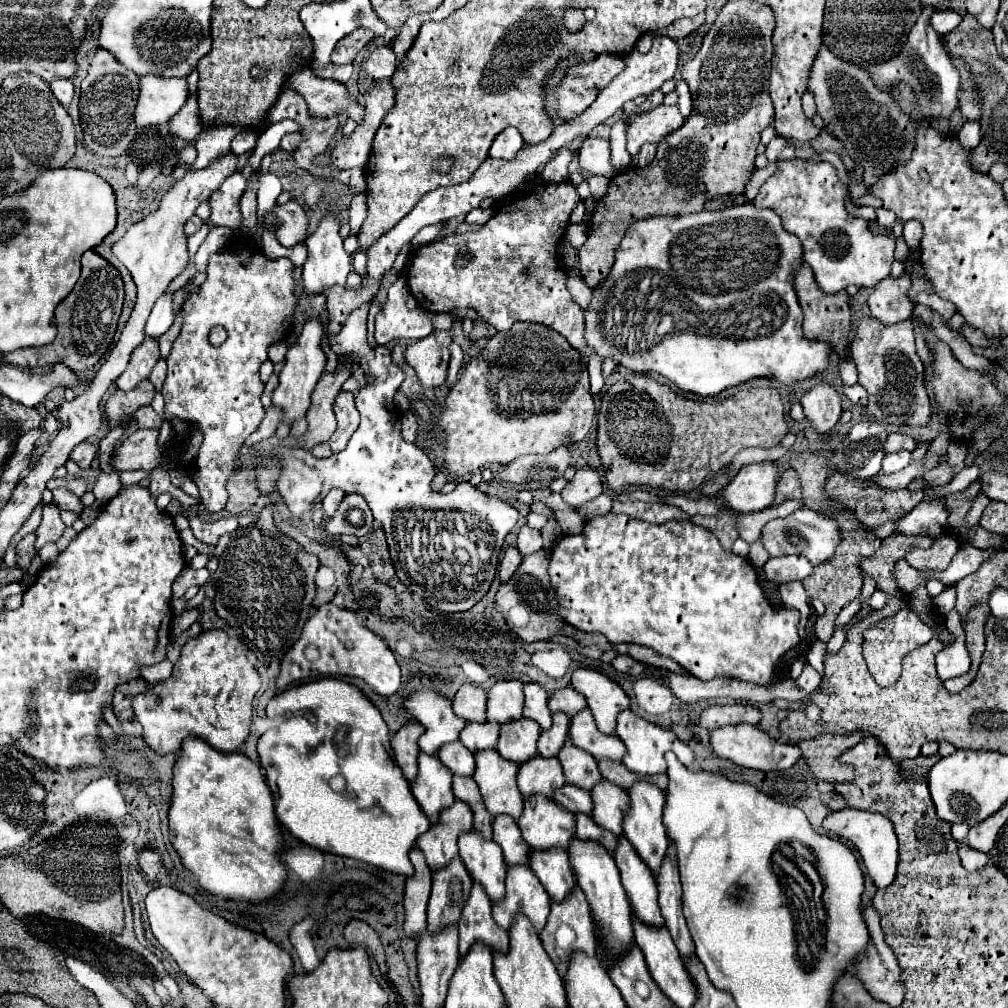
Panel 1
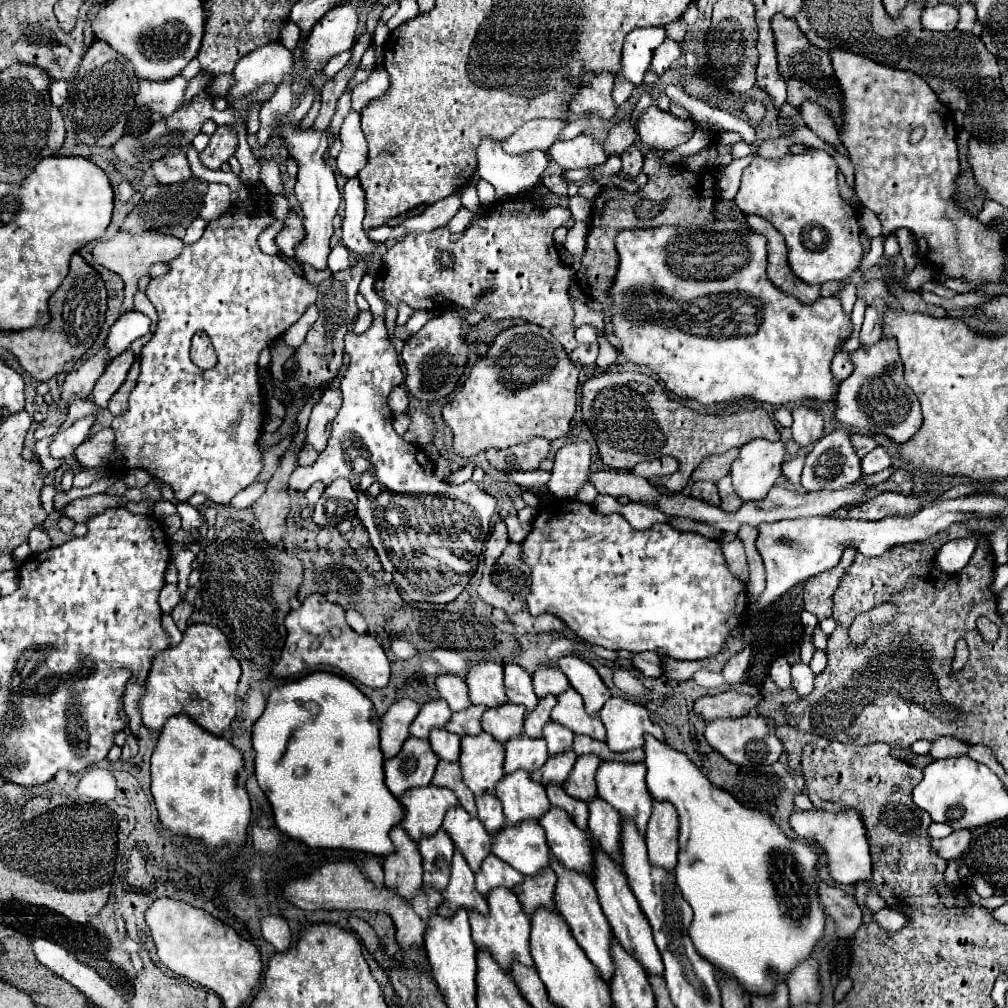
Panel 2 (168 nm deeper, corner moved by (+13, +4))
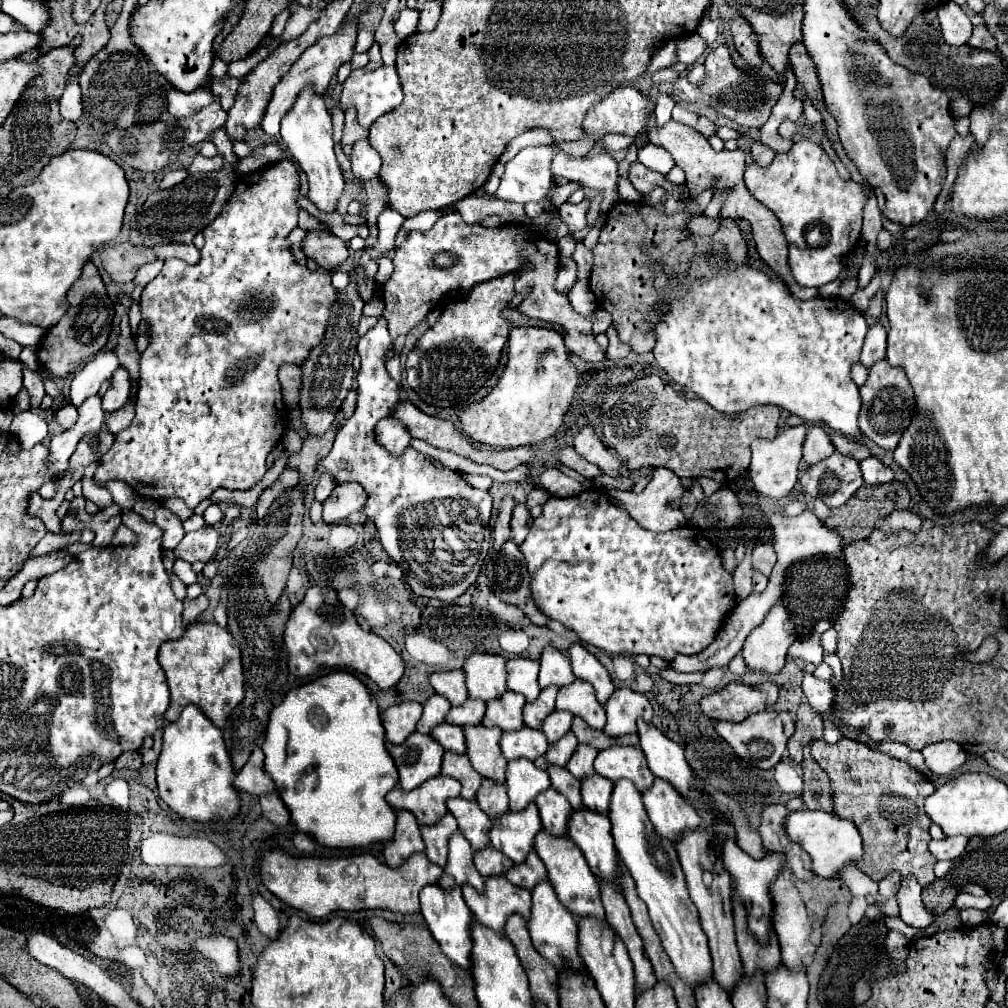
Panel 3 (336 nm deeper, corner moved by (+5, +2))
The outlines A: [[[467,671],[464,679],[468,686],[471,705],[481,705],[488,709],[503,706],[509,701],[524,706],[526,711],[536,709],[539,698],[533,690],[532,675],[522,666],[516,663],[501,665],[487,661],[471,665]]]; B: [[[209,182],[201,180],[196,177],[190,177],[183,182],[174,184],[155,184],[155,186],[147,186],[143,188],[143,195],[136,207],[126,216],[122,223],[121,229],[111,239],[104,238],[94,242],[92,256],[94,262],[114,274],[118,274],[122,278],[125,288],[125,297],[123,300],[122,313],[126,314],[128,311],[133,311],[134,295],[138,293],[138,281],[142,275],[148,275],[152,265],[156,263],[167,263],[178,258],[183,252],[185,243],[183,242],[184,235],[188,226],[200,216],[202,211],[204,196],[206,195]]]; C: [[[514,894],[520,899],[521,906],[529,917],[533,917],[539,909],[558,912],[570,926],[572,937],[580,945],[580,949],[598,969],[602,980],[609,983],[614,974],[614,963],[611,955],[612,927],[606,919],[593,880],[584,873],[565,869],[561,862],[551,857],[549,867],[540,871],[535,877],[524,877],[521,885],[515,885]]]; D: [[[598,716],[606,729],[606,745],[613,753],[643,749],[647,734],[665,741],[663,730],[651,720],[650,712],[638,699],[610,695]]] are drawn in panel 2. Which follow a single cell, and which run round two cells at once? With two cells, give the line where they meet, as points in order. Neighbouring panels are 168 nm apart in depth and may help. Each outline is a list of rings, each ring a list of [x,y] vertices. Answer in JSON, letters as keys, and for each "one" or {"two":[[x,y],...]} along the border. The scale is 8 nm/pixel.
{"A":{"two":[[503,665],[503,686],[505,695],[509,700]]},"B":{"two":[[120,229],[130,233],[139,233],[146,229],[153,229],[182,239]]},"C":{"two":[[548,867],[554,872],[556,878],[554,903],[558,911]]},"D":"one"}

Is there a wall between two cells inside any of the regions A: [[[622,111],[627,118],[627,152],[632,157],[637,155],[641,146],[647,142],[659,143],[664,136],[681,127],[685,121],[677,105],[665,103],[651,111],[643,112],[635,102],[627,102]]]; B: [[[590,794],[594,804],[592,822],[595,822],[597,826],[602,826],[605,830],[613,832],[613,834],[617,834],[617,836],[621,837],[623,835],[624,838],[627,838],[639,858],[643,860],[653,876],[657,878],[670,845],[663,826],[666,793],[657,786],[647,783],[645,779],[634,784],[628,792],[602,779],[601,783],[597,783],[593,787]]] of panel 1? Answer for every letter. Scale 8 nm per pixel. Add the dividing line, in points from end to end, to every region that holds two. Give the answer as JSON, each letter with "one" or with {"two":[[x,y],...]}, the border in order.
{"A":"one","B":{"two":[[628,792],[629,806],[622,820],[623,834]]}}

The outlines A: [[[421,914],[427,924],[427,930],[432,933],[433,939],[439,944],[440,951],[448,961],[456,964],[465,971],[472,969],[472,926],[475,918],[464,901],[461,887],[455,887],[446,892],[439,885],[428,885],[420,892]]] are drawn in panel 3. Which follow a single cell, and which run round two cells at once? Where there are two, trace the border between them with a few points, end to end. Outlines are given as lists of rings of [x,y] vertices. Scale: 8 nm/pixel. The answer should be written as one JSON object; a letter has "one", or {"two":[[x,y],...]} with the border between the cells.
{"A":"one"}

